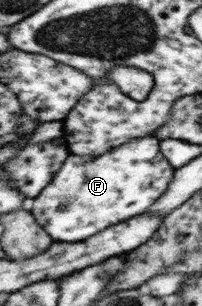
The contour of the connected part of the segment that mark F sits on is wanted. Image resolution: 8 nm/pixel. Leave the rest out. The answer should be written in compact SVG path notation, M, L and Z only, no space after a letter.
M156 137L132 138L92 161L70 155L54 181L34 198L30 212L54 242L81 242L110 225L144 214L165 193L172 173Z

